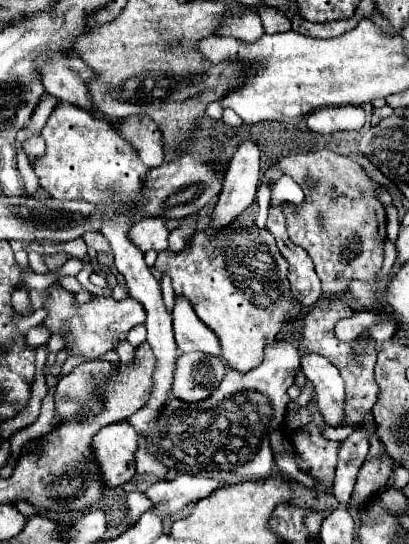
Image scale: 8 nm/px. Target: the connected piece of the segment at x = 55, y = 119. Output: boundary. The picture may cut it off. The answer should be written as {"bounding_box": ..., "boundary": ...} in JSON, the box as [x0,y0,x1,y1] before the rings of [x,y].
{"bounding_box":[35,103,177,431],"boundary":[[[69,103],[57,105],[51,113],[47,125],[43,127],[43,139],[47,143],[47,151],[41,159],[35,161],[35,173],[39,177],[39,185],[51,193],[53,199],[85,199],[93,205],[101,205],[105,209],[103,235],[111,243],[115,255],[115,267],[125,277],[129,295],[135,297],[147,311],[147,343],[151,345],[157,357],[157,369],[153,375],[153,393],[149,403],[129,417],[125,423],[133,429],[145,431],[145,425],[153,421],[153,417],[161,411],[161,407],[171,397],[173,369],[177,359],[177,345],[173,339],[171,315],[165,311],[161,299],[161,285],[151,275],[147,263],[143,261],[141,249],[129,239],[129,229],[133,227],[133,217],[147,203],[147,173],[149,167],[139,159],[137,149],[121,137],[121,131],[115,123],[97,119],[89,111],[73,107]]]}

